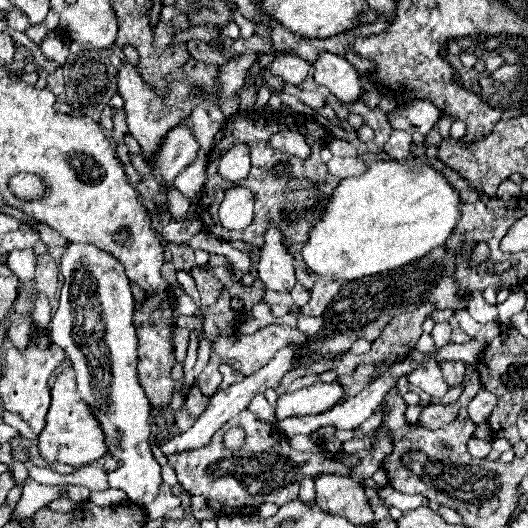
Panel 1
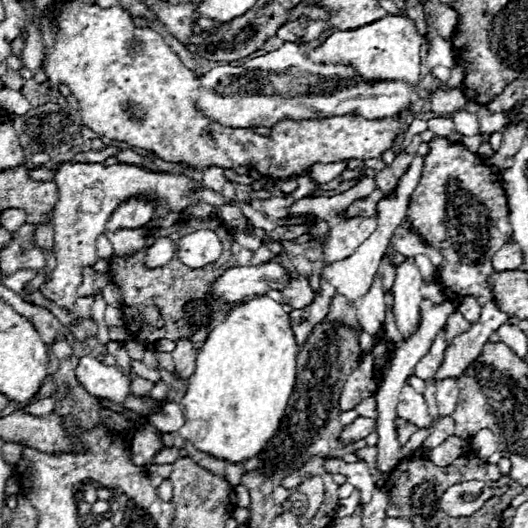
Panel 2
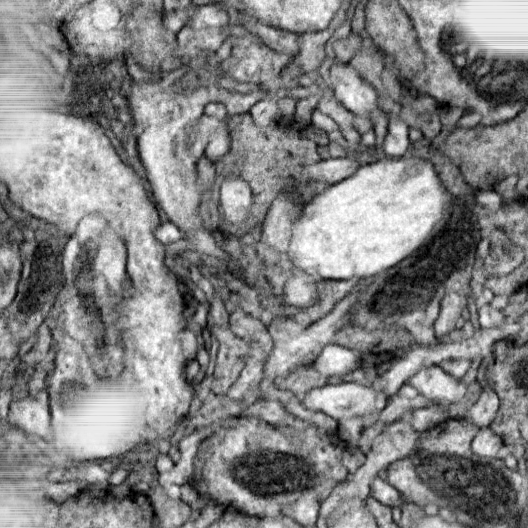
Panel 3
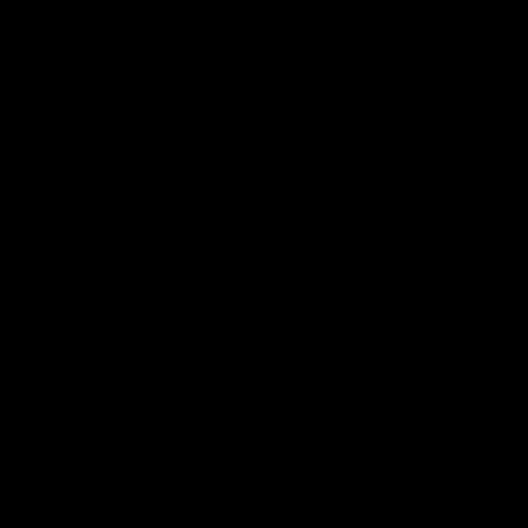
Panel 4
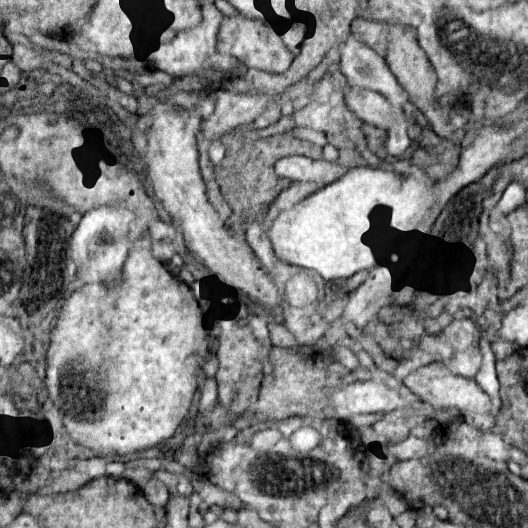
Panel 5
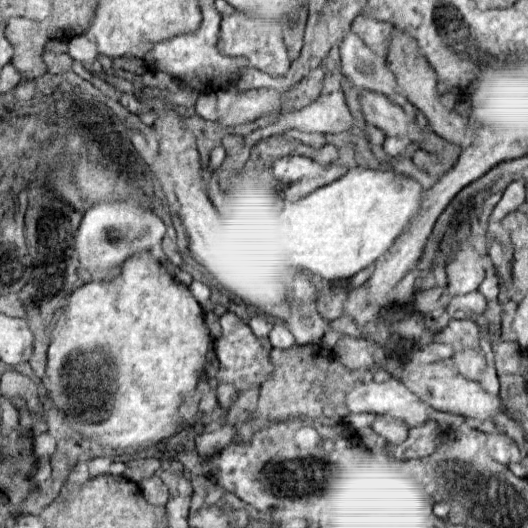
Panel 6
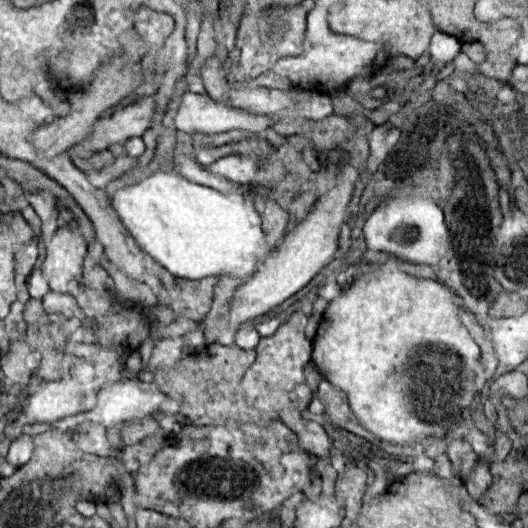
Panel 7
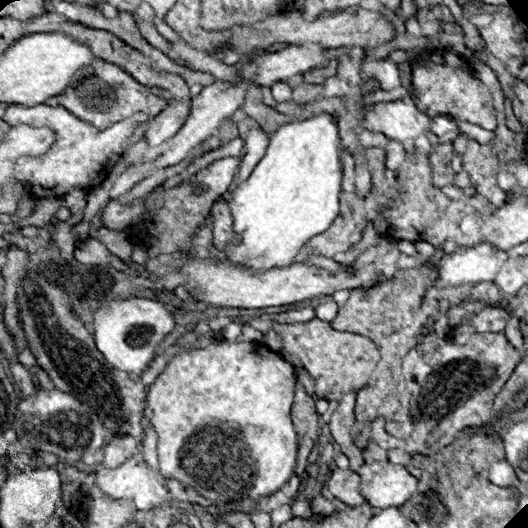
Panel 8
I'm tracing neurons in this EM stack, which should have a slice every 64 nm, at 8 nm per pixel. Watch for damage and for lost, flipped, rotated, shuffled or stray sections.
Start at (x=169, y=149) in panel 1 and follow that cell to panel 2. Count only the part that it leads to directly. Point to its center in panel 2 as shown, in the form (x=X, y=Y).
(x=134, y=213)

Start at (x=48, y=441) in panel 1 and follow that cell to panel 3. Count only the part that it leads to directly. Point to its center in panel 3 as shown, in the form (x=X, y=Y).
(x=59, y=167)

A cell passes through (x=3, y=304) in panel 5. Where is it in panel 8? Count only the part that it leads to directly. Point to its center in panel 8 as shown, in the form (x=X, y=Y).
(x=116, y=451)

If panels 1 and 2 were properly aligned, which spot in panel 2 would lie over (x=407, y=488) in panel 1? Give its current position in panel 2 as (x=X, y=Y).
(x=511, y=359)

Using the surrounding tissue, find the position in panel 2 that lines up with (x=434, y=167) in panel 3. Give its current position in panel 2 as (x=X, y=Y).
(x=202, y=450)

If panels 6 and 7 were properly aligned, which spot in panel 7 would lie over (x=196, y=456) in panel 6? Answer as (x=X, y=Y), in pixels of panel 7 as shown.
(x=331, y=456)

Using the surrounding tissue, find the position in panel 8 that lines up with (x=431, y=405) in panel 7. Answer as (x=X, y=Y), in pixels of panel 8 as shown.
(x=234, y=481)

